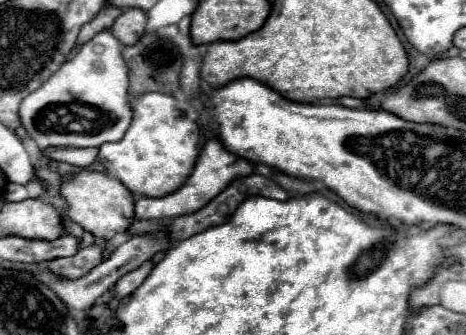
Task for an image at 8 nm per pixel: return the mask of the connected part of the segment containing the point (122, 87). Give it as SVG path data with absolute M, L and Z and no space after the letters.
M99 32L95 38L91 38L87 44L81 46L81 50L61 64L61 68L35 92L31 92L19 106L19 116L23 128L29 132L29 136L39 142L41 150L47 150L49 146L57 148L87 148L87 146L101 146L105 142L117 142L125 136L127 128L133 120L131 110L131 96L129 96L129 68L121 56L121 42L109 32Z

